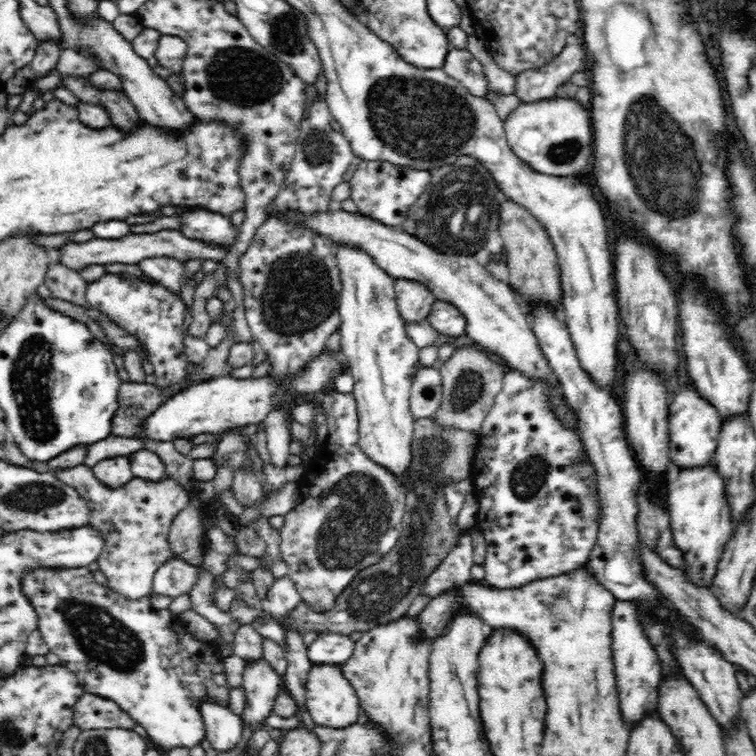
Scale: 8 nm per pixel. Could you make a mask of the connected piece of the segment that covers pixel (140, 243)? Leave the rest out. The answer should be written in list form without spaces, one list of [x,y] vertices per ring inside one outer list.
[[[178,229],[160,230],[154,233],[130,233],[122,238],[105,239],[93,237],[91,240],[82,243],[67,242],[58,251],[57,262],[71,268],[72,270],[82,270],[85,266],[96,264],[138,264],[143,258],[166,256],[178,259],[186,263],[193,258],[201,260],[210,259],[216,262],[222,260],[228,252],[230,246],[220,246],[219,244],[206,244],[205,242],[192,240]]]

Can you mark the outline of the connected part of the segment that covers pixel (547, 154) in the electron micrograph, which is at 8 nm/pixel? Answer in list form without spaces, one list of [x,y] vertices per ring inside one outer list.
[[[548,97],[521,103],[504,120],[503,127],[512,151],[536,172],[570,177],[593,162],[595,148],[590,110],[574,98]]]

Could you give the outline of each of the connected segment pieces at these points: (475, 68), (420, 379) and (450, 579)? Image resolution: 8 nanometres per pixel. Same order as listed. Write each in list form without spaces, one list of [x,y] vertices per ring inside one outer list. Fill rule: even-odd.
[[[451,46],[449,50],[444,59],[444,72],[458,80],[472,95],[485,98],[489,87],[482,64],[467,50],[457,50]]]
[[[423,367],[411,384],[409,407],[415,419],[434,417],[442,404],[442,377],[433,367]]]
[[[470,532],[461,533],[457,546],[450,552],[442,563],[428,576],[422,584],[422,592],[430,598],[445,593],[452,586],[465,585],[471,582],[470,568],[473,562],[474,546]]]

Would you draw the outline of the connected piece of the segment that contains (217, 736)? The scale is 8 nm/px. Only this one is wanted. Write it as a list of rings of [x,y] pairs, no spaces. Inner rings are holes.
[[[204,696],[199,711],[205,726],[205,736],[219,753],[233,749],[242,738],[242,719],[226,704],[216,703],[212,696]]]

